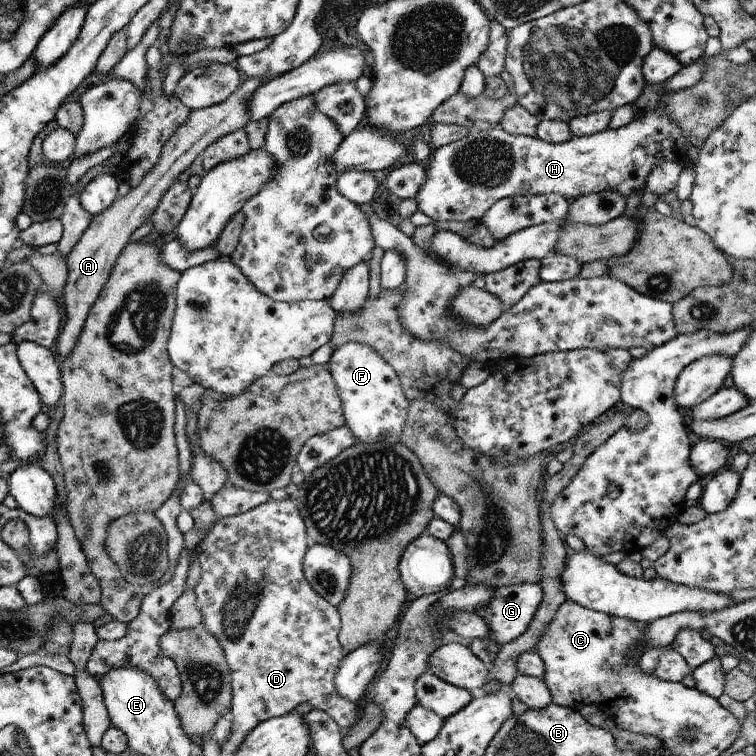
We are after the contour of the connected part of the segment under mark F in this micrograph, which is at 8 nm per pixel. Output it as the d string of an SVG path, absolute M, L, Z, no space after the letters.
M346 342L333 349L328 368L341 398L345 424L354 434L355 442L400 442L409 400L394 368L378 352L360 342Z

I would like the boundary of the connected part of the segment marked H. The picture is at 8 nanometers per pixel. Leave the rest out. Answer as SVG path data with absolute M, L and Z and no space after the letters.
M664 106L650 114L638 115L624 127L606 129L592 136L573 136L562 144L550 144L538 137L513 135L498 125L490 130L470 131L468 136L460 140L440 148L432 148L430 158L425 162L426 182L420 186L414 200L418 210L432 218L434 222L470 222L480 220L498 200L518 195L558 193L573 201L578 196L586 196L592 192L615 190L624 198L628 198L634 190L645 190L646 178L650 176L652 168L664 162L664 159L686 167L690 162L689 147L690 142L684 136L682 128L668 118Z

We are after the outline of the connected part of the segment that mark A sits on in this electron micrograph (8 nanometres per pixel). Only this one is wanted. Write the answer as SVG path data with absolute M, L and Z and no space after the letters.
M243 77L238 90L224 102L191 111L188 114L188 120L182 126L178 126L176 132L168 138L163 154L160 154L160 161L142 178L142 182L132 186L126 196L118 196L116 202L107 210L104 210L104 213L91 216L90 226L84 230L84 234L67 256L68 273L63 288L66 322L64 322L63 332L60 333L56 341L56 347L53 349L59 360L68 358L72 348L76 346L82 328L84 328L84 323L88 318L89 310L96 302L102 287L106 284L106 280L110 278L114 262L118 260L120 253L129 243L132 233L156 212L156 206L160 204L160 200L164 198L168 188L192 164L198 154L202 153L207 146L216 142L219 137L243 128L250 121L248 100L256 92L256 88L265 82L264 78Z

